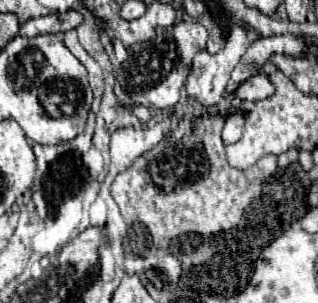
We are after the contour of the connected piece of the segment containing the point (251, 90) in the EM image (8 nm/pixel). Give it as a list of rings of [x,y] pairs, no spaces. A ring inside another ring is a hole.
[[[256,73],[246,83],[242,83],[242,87],[238,87],[238,91],[236,91],[236,95],[244,103],[254,103],[258,99],[266,99],[272,93],[274,93],[274,85],[272,85],[270,77],[264,75],[264,73]]]

